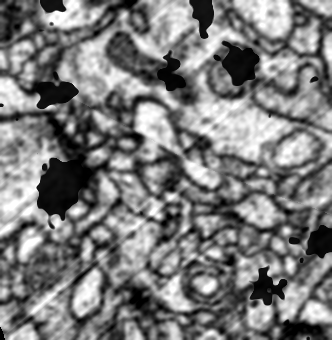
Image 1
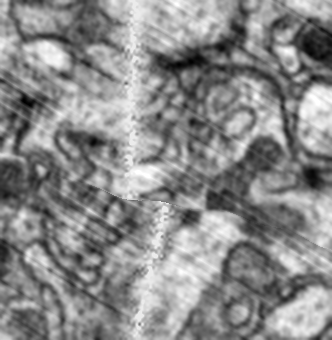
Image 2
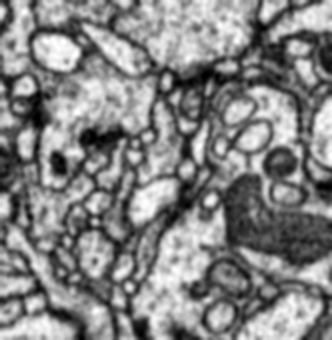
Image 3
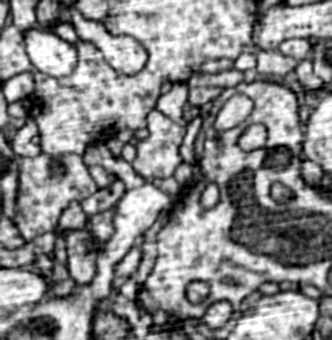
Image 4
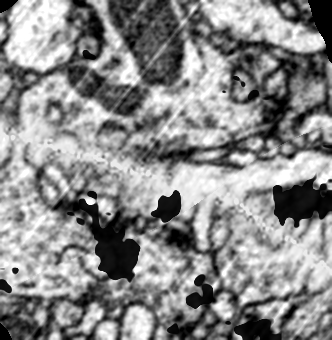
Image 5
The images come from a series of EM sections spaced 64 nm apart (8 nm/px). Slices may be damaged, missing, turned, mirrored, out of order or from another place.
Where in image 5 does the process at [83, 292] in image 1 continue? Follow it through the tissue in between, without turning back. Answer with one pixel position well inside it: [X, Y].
[137, 328]

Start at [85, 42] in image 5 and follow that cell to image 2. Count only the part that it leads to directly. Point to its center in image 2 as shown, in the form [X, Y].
[313, 165]

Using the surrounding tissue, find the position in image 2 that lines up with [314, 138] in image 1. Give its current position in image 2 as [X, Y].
[167, 329]

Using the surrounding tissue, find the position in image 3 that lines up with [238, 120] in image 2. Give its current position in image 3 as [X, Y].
[255, 134]

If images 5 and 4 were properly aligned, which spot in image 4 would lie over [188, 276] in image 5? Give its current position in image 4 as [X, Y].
[69, 124]

